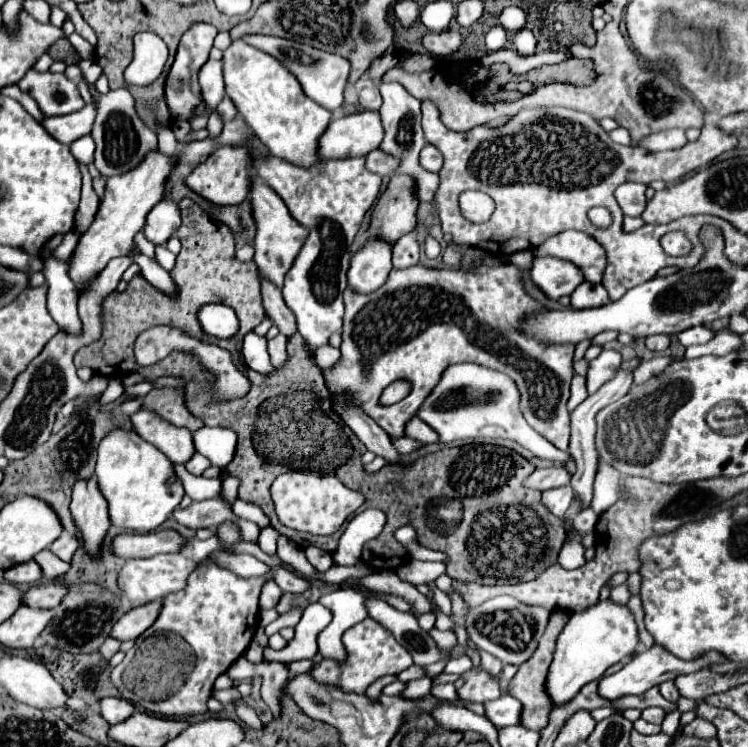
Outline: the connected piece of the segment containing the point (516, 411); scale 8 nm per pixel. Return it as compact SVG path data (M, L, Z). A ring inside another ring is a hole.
M476 363L450 365L442 373L438 387L434 387L434 391L430 391L430 395L424 399L422 409L418 409L418 417L438 433L442 443L482 435L506 437L518 441L538 457L548 457L560 463L566 463L568 459L568 453L556 449L526 423L524 415L520 413L520 393L516 383L506 373ZM476 367L480 367L480 375L476 375Z

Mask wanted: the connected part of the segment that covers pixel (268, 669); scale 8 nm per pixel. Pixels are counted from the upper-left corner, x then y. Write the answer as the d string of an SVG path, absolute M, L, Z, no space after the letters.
M240 657L234 663L234 669L244 669L240 675L240 679L248 679L254 675L260 675L264 679L262 683L262 699L264 703L270 707L272 715L278 719L278 715L282 715L282 697L286 695L286 683L290 679L288 669L282 663L260 663L254 665L250 663L246 657Z

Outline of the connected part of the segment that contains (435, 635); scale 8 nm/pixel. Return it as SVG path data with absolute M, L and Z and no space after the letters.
M433 627L429 634L436 641L439 649L447 656L450 653L449 651L457 644L456 635L450 630L441 631Z

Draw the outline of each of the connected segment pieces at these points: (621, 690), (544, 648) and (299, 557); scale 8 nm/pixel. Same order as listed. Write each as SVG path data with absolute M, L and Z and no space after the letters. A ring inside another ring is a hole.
M652 645L650 649L638 653L632 661L628 661L618 673L612 673L612 675L604 675L602 679L598 679L598 695L604 699L604 701L616 701L620 697L626 697L626 695L640 695L644 691L648 691L650 687L654 685L660 685L664 681L670 681L670 679L676 679L678 675L682 673L692 673L692 671L698 671L698 669L706 669L708 663L722 663L726 661L724 657L716 655L716 653L710 653L708 657L700 657L700 659L694 659L692 663L688 661L682 661L678 657L674 657L672 653L668 653L664 647L656 647Z
M554 611L554 613L552 613L550 623L548 623L548 627L546 627L546 631L544 631L544 635L542 635L542 639L540 639L540 643L538 643L538 649L534 651L532 659L528 659L526 663L522 663L520 669L518 669L518 673L516 673L516 675L512 677L512 681L508 683L508 693L522 703L522 727L526 727L526 729L540 731L540 729L548 723L548 715L550 715L552 709L550 709L550 701L548 701L548 697L546 697L546 693L544 693L544 679L546 679L546 673L548 673L548 665L550 665L550 661L552 661L556 637L558 637L558 633L562 631L562 627L566 625L568 617L570 617L570 615L564 613L564 611Z
M281 534L277 542L277 555L284 562L307 576L313 576L317 572L306 559L303 549L300 549L292 540Z

